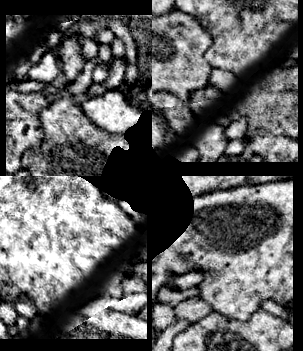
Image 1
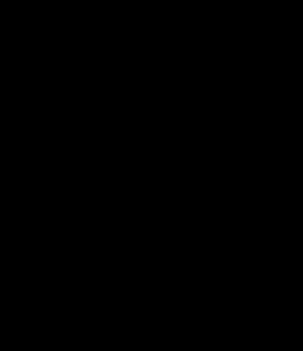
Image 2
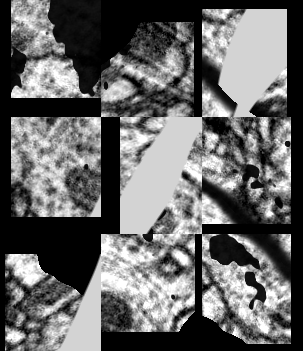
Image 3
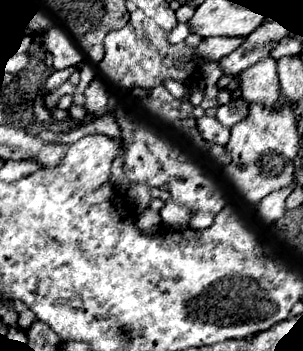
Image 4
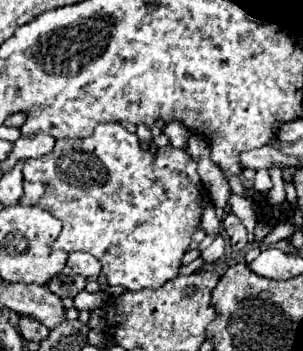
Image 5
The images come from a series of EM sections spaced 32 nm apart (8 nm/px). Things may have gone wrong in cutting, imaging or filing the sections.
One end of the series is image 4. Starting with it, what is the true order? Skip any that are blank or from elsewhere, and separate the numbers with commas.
4, 1, 5, 3

